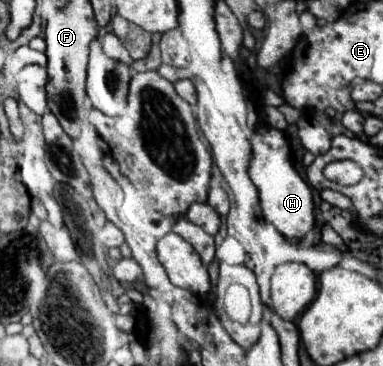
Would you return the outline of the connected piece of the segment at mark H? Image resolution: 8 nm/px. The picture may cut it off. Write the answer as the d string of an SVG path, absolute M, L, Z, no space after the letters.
M262 125L254 131L252 139L252 161L250 161L250 179L260 191L262 217L276 227L280 235L292 241L300 241L308 231L314 229L314 193L312 187L296 173L290 161L290 147L282 131Z

